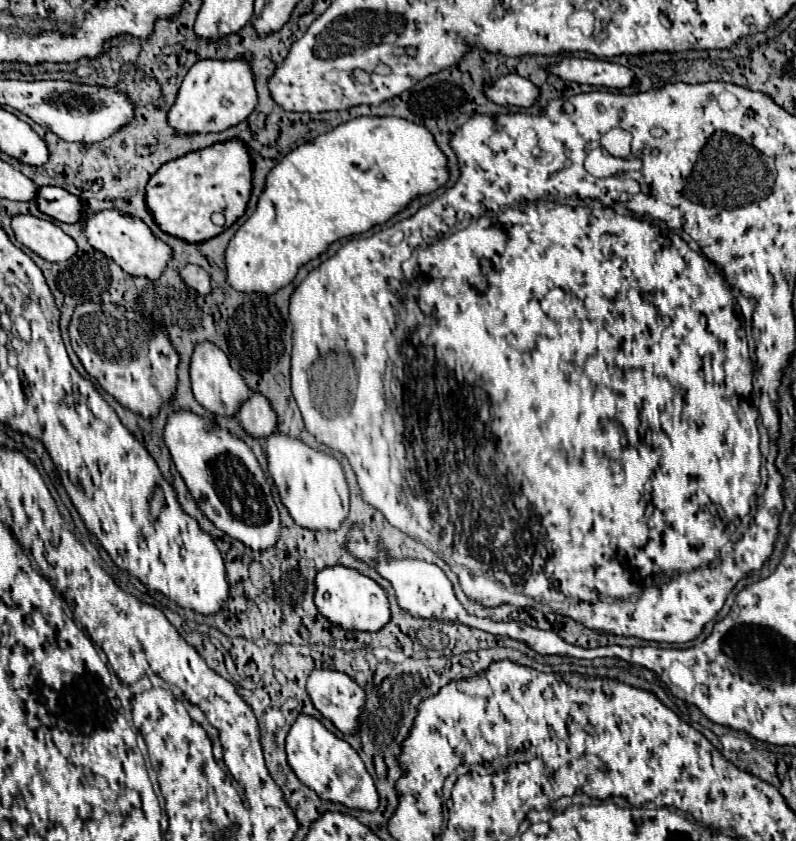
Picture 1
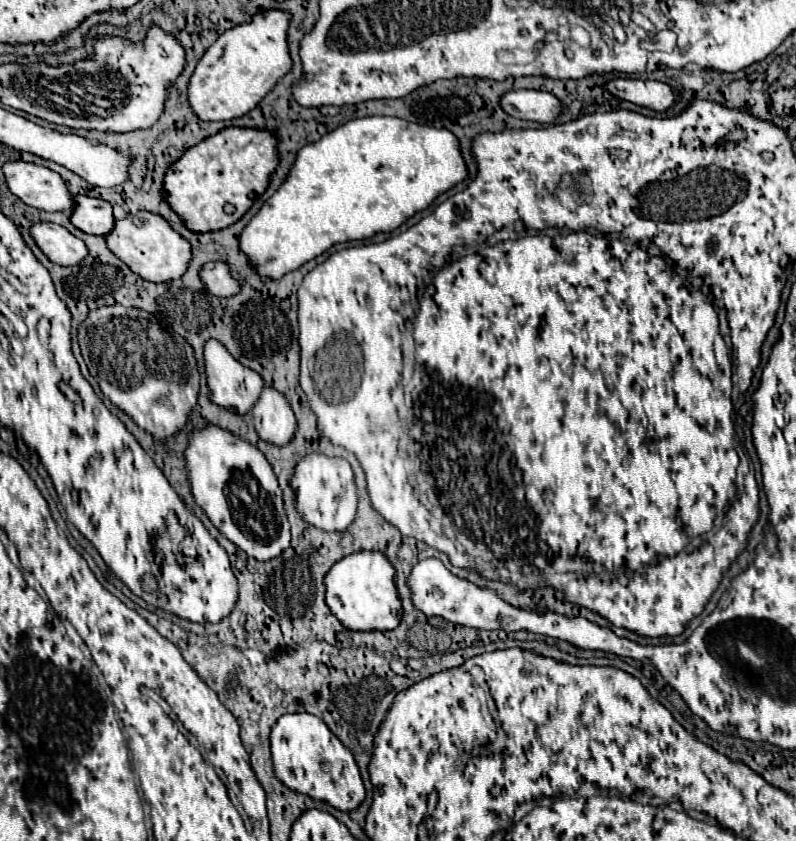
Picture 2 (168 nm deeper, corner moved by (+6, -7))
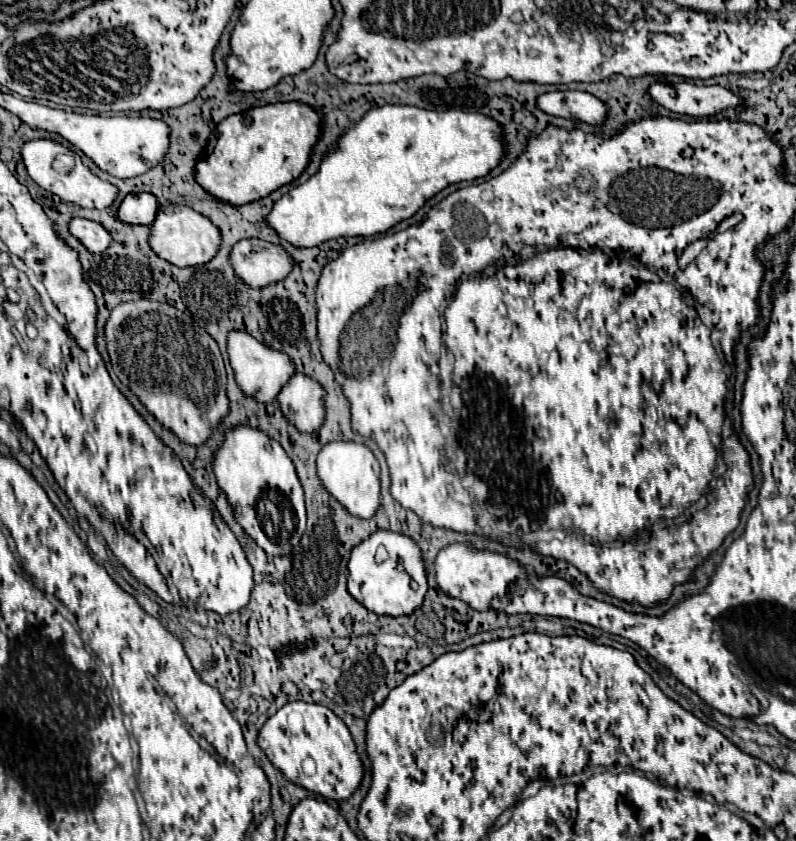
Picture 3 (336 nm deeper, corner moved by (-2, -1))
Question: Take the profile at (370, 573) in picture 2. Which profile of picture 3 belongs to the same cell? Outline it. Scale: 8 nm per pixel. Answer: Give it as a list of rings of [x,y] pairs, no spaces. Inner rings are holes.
[[[378,530],[368,540],[360,542],[352,548],[348,560],[348,592],[354,600],[358,600],[364,608],[378,616],[410,616],[416,608],[422,606],[422,598],[428,590],[426,570],[422,562],[422,554],[414,540],[402,534]],[[384,544],[388,550],[388,560],[384,564],[376,564],[374,554],[378,546]]]

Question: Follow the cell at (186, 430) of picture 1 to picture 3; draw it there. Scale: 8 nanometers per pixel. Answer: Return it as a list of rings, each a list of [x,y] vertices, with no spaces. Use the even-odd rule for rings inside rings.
[[[236,426],[224,432],[220,448],[212,454],[212,472],[244,532],[266,554],[290,554],[306,530],[306,510],[296,468],[284,448],[258,428]]]

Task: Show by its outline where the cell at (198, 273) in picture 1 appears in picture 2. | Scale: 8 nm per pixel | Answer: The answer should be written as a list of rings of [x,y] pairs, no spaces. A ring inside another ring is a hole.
[[[208,262],[200,272],[210,294],[234,296],[240,292],[240,280],[232,274],[226,262]]]

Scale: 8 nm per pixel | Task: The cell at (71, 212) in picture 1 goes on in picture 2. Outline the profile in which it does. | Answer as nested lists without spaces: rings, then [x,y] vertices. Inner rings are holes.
[[[74,196],[74,212],[72,212],[72,224],[80,228],[82,232],[88,234],[108,234],[114,228],[114,214],[112,214],[112,204],[100,198],[90,198],[90,196]]]

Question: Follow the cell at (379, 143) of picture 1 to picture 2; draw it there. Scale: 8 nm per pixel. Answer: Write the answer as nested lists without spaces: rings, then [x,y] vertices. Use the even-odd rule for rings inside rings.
[[[368,116],[368,118],[356,118],[350,120],[342,126],[338,126],[336,130],[332,130],[330,134],[322,136],[318,142],[314,144],[306,144],[298,156],[296,162],[290,168],[290,174],[286,178],[286,182],[280,186],[280,190],[268,198],[264,202],[264,206],[258,210],[258,214],[248,222],[248,226],[244,228],[242,236],[240,236],[240,250],[244,254],[248,254],[252,258],[252,262],[258,266],[258,272],[262,276],[268,278],[282,278],[286,272],[300,268],[302,264],[306,264],[308,260],[320,256],[324,250],[328,250],[330,246],[338,244],[338,242],[352,242],[352,240],[366,240],[372,238],[374,234],[380,232],[392,232],[394,228],[398,228],[402,222],[406,222],[410,216],[414,216],[420,210],[426,210],[442,192],[450,190],[452,186],[456,186],[458,182],[462,182],[468,176],[468,168],[464,162],[464,156],[460,152],[460,142],[458,138],[454,138],[454,134],[450,134],[450,130],[442,130],[442,128],[434,128],[434,126],[422,126],[422,124],[414,124],[414,122],[406,122],[402,118],[392,118],[392,116]]]

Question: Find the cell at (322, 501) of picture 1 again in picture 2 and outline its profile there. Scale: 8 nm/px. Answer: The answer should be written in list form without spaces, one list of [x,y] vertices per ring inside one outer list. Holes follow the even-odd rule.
[[[318,452],[308,454],[294,468],[294,478],[290,484],[296,490],[296,508],[308,524],[332,532],[332,530],[346,530],[354,522],[358,494],[354,470],[348,464],[348,460],[330,458]]]

